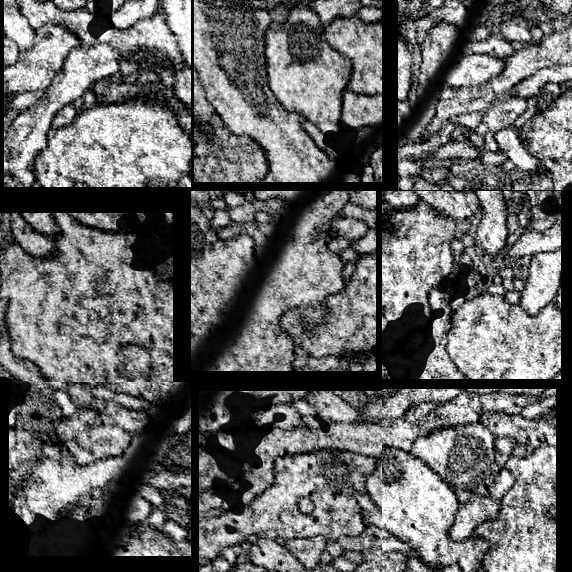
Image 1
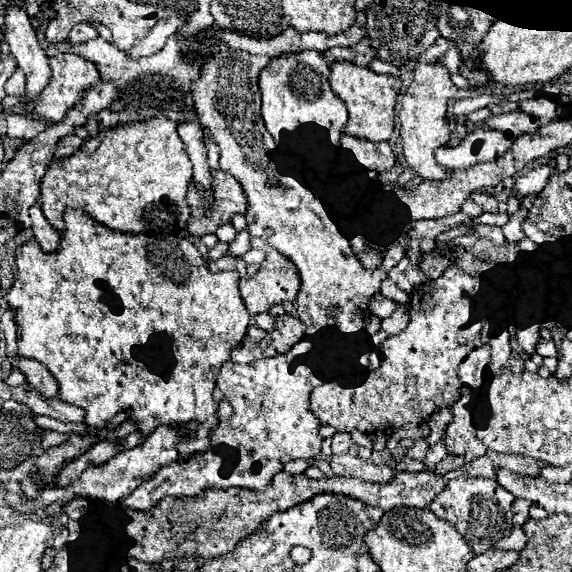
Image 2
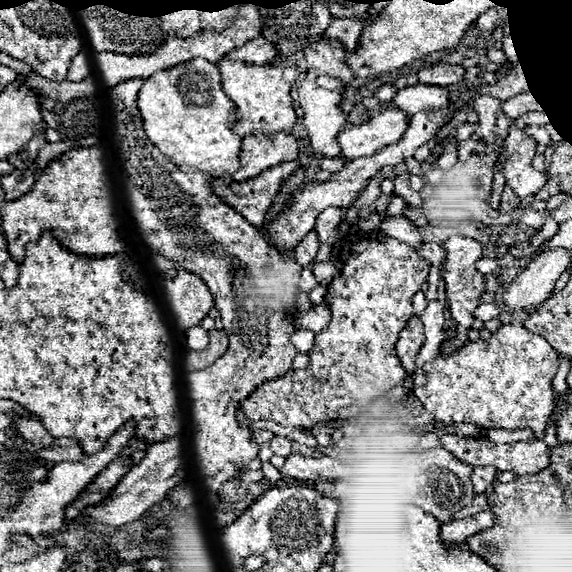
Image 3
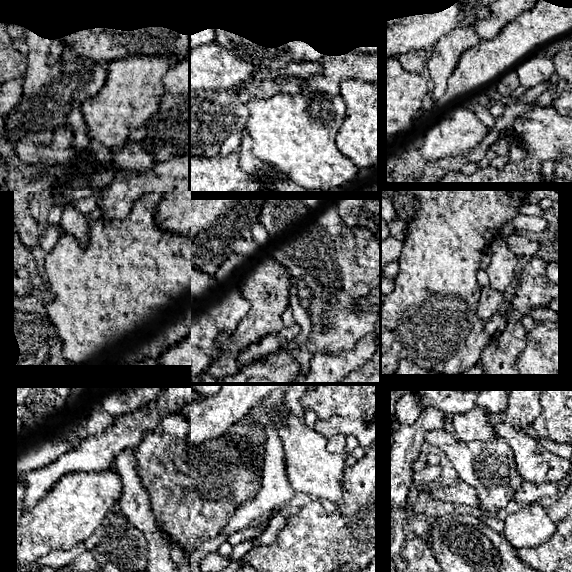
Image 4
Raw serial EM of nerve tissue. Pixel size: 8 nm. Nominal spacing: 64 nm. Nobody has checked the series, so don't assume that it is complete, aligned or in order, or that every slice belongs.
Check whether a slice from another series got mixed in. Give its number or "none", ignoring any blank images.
none

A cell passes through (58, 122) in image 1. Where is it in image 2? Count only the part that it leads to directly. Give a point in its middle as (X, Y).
(70, 145)

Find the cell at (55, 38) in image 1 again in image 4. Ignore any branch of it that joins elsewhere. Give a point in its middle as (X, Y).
(133, 89)

